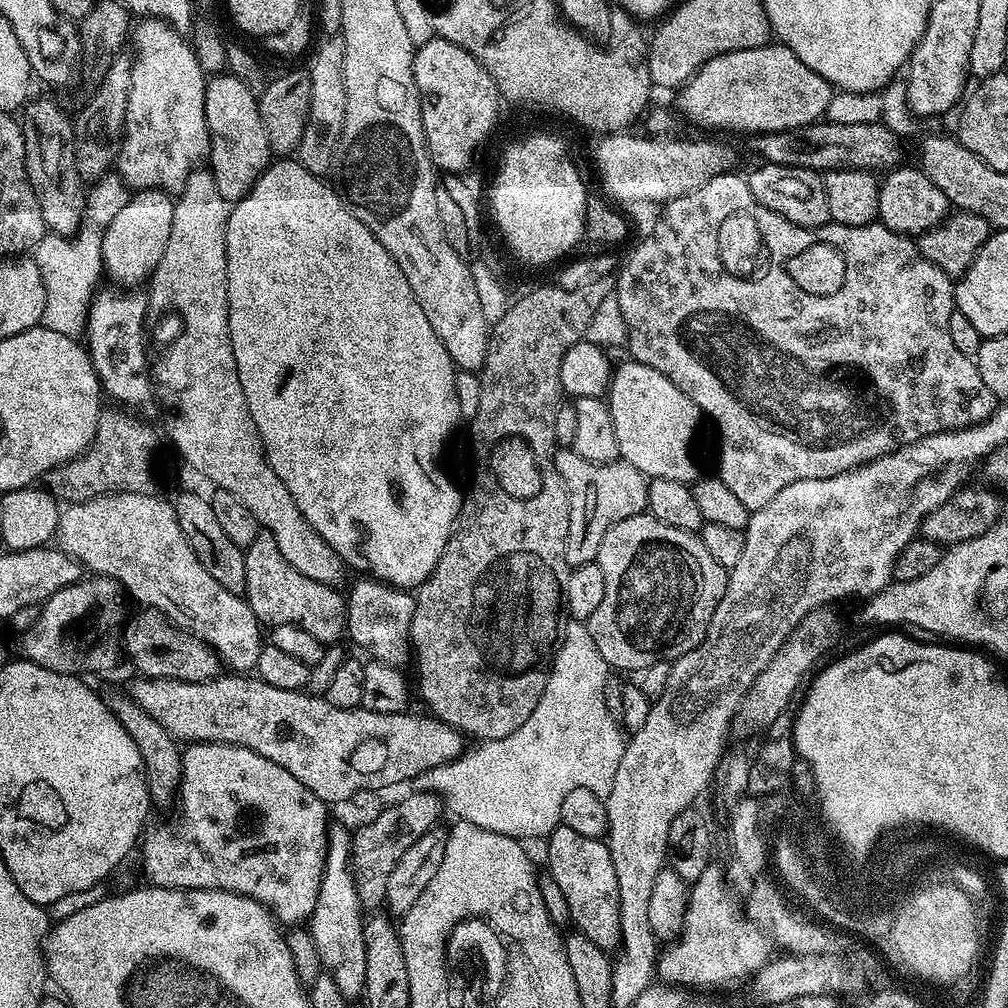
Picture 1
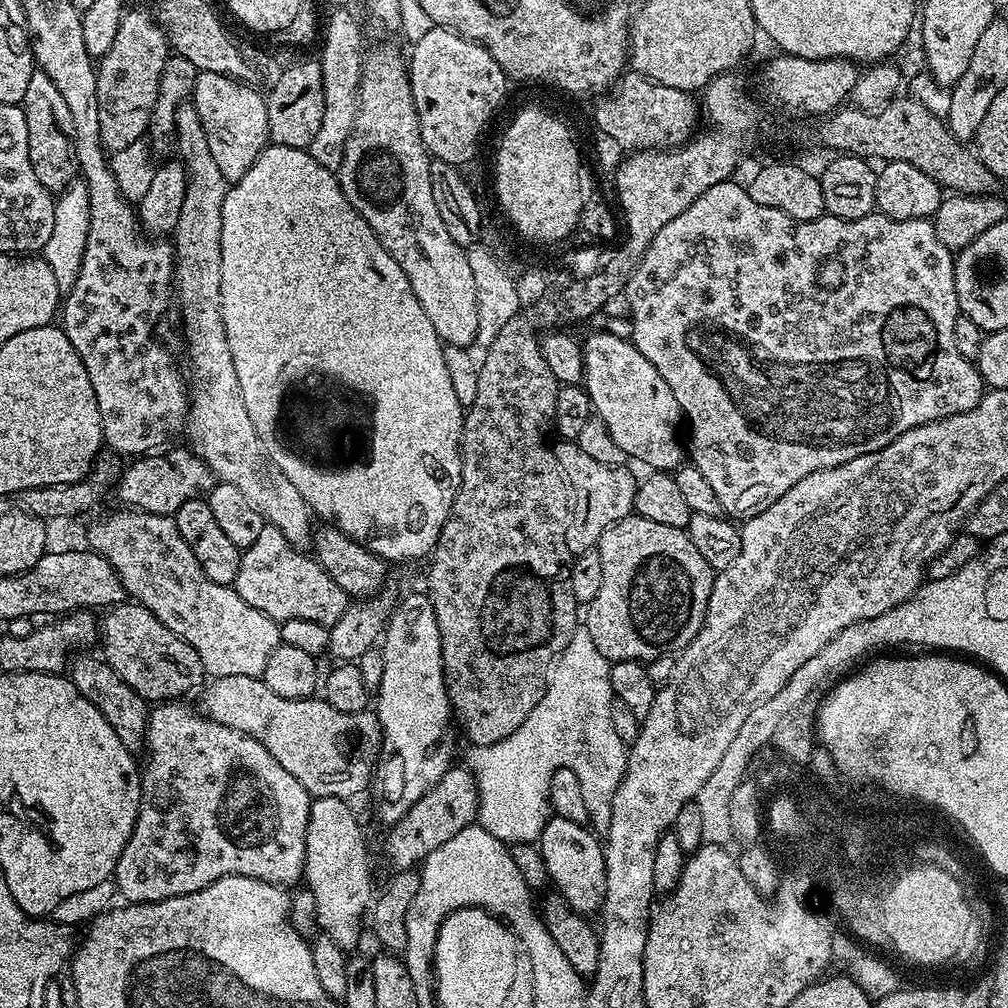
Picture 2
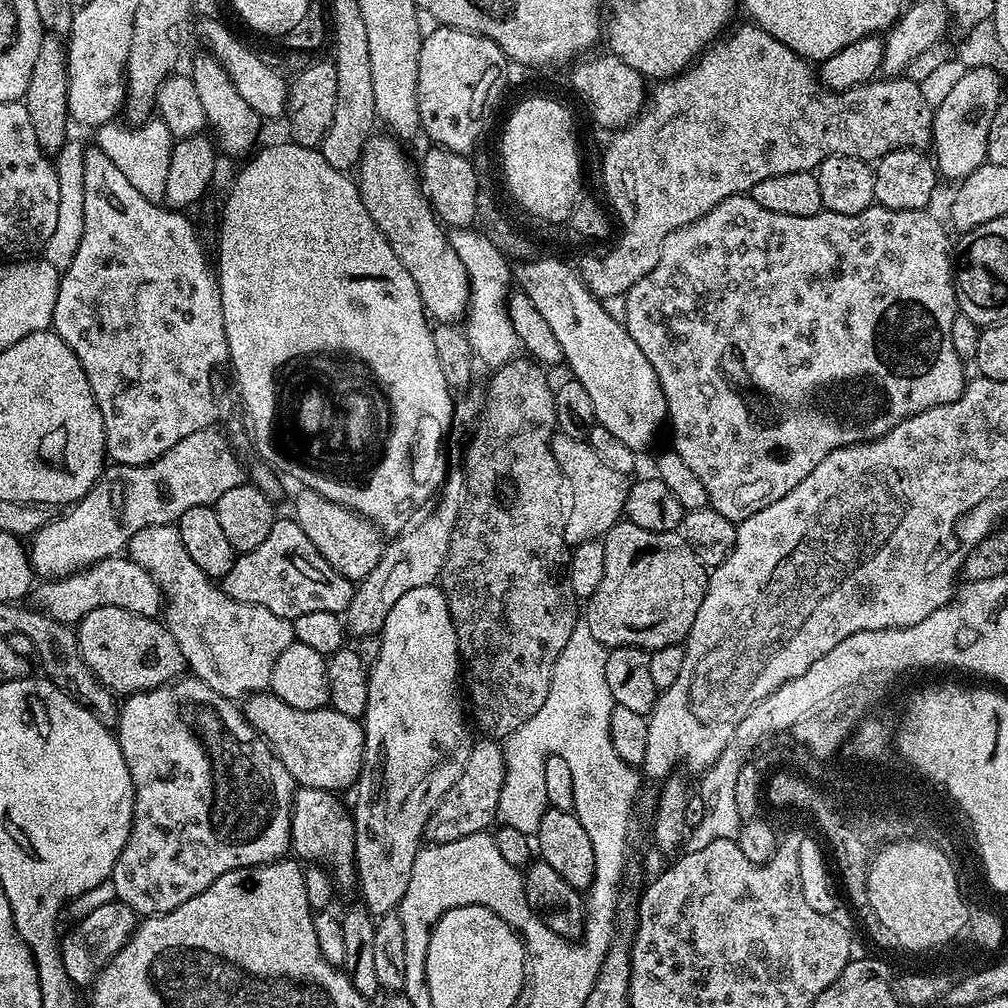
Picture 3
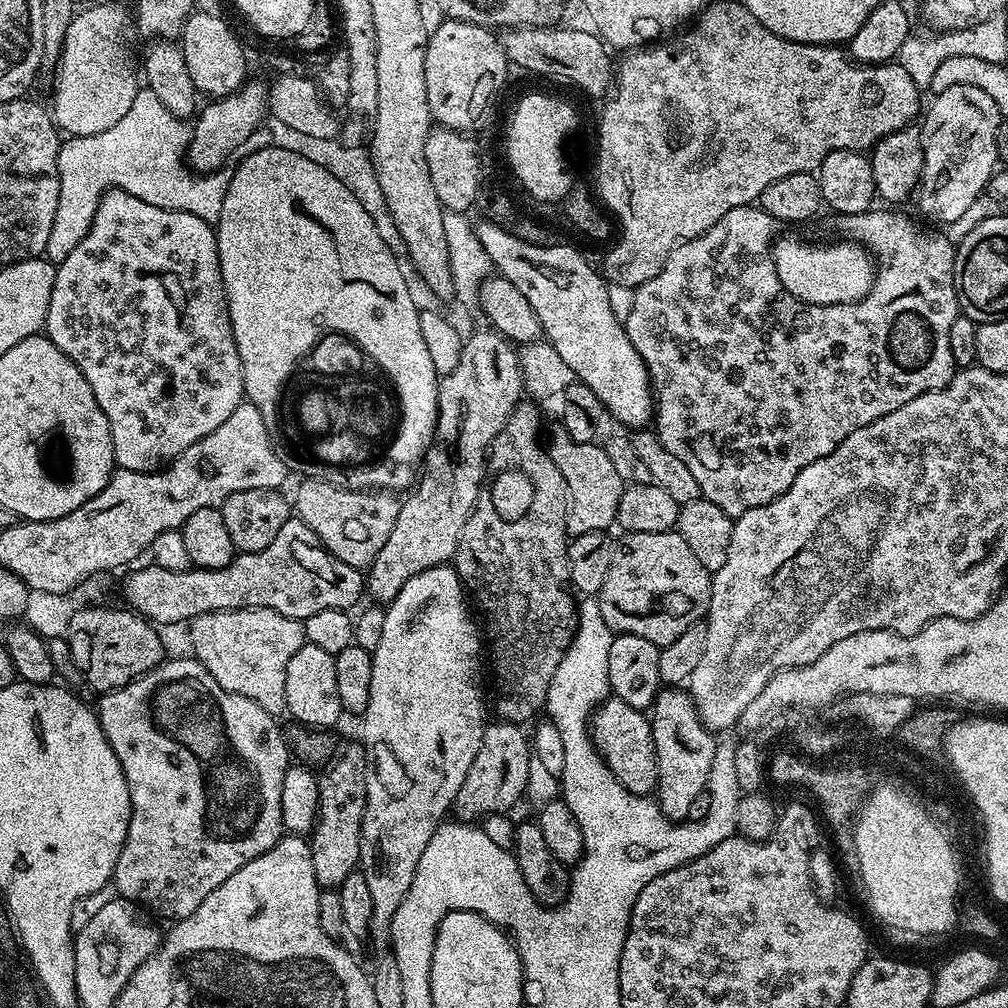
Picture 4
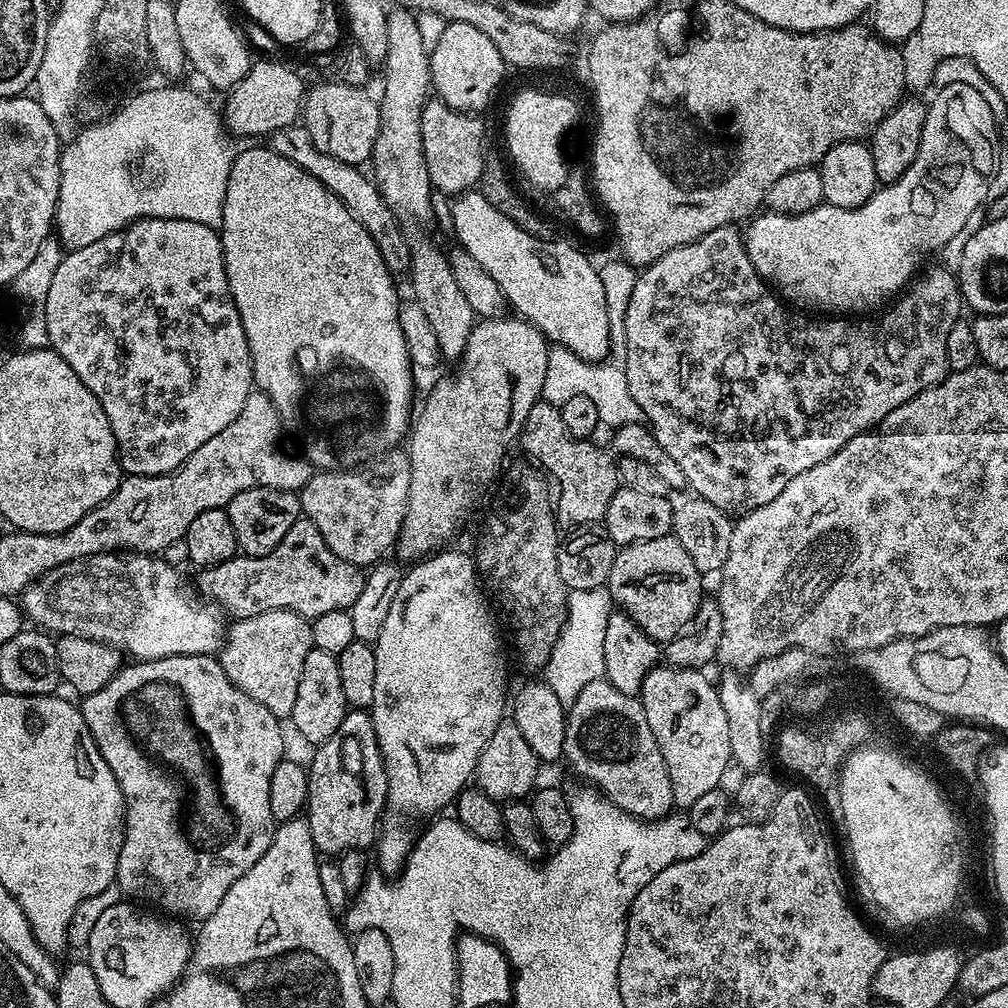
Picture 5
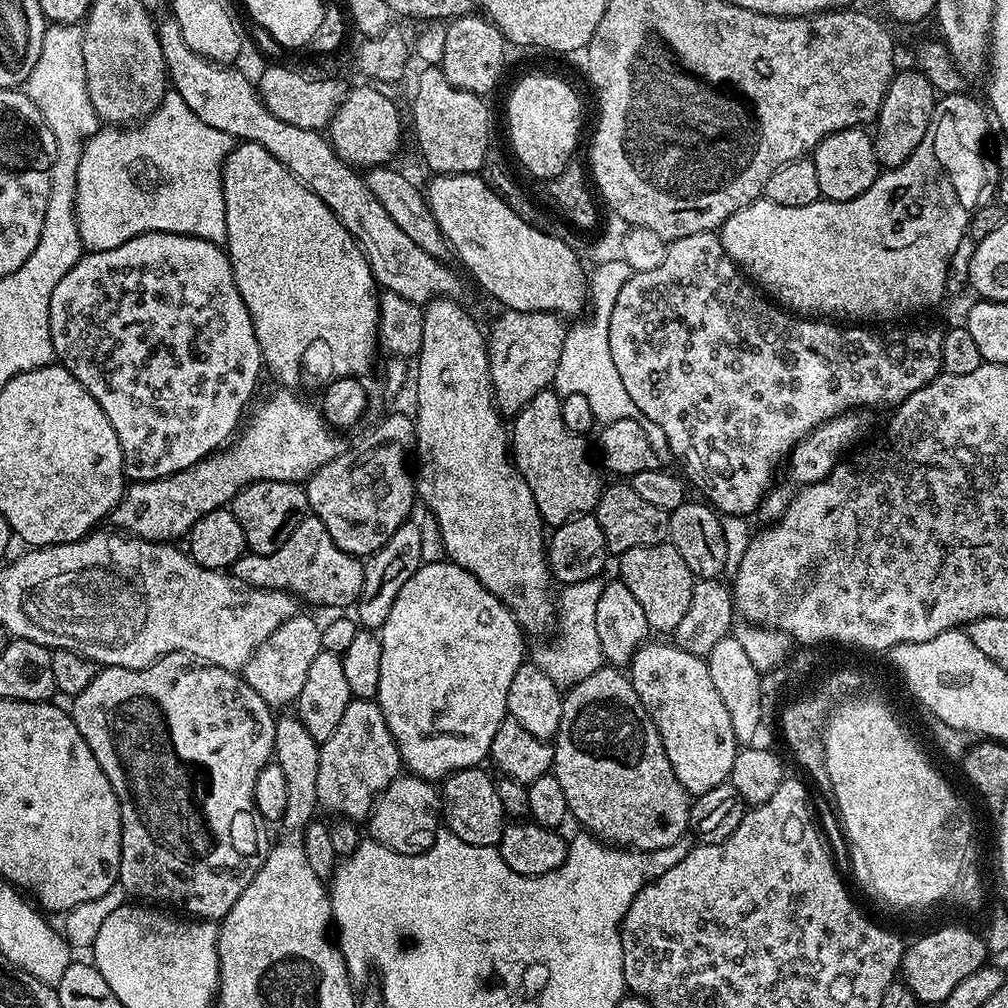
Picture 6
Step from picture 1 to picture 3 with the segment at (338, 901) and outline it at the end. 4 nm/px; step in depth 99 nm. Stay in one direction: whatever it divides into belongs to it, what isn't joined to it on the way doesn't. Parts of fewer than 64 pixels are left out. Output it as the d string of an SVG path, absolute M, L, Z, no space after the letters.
M297 787L292 794L292 835L291 851L301 861L319 862L327 866L331 873L335 887L357 887L356 859L354 858L354 834L356 821L353 813L344 809L341 797L335 792L318 790L317 788Z

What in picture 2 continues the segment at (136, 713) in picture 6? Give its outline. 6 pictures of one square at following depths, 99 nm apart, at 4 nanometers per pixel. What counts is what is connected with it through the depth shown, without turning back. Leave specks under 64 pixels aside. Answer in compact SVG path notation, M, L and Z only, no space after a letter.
M160 702L149 711L148 729L146 735L146 755L148 761L143 761L140 774L140 809L136 815L136 825L126 842L126 850L116 863L114 879L121 897L130 904L149 904L165 900L171 896L181 896L202 890L210 886L223 876L245 876L246 878L258 878L262 882L270 882L281 886L295 885L304 875L304 859L306 858L306 828L310 818L310 806L313 797L309 796L308 791L294 778L294 774L289 774L287 770L282 770L278 766L278 758L262 746L262 742L254 742L246 734L238 730L230 730L230 726L222 726L214 722L210 717L201 714L199 711L191 712L184 705L184 702Z

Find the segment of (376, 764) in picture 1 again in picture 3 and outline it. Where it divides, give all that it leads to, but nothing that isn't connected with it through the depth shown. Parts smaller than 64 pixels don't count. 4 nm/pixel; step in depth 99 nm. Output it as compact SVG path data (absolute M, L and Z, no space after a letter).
M271 691L253 692L251 696L243 701L242 711L244 717L247 718L248 724L254 726L254 730L259 734L267 744L272 747L272 753L282 762L282 766L286 766L286 770L291 774L293 781L302 788L317 788L318 790L326 790L327 792L343 793L343 788L351 789L356 781L360 779L360 767L364 764L364 726L360 720L350 718L346 714L338 714L338 710L333 708L319 708L318 710L294 710L294 706L286 706L286 702L282 702L282 698L272 695Z

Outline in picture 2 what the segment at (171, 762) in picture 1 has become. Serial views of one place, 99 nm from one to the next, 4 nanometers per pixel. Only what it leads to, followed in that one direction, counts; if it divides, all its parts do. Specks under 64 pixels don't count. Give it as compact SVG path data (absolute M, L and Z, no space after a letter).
M81 653L68 670L72 684L88 702L98 706L99 712L106 722L109 722L118 740L126 746L128 752L138 754L143 751L146 744L148 729L149 703L142 699L137 691L122 681L115 670L103 660L103 657L90 656L91 653Z

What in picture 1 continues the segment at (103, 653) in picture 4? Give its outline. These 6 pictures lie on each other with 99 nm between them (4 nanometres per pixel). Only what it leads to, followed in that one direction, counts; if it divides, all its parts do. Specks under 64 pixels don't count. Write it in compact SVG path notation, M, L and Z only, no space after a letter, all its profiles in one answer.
M141 607L139 611L124 628L124 648L141 677L149 680L206 682L221 675L222 661L205 640L199 640L186 628L179 628L156 608Z

